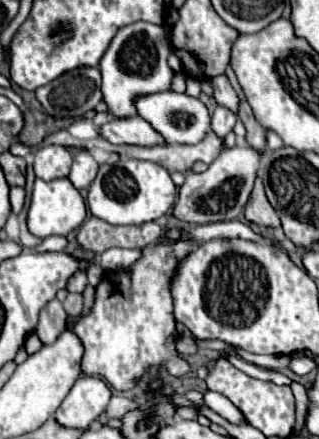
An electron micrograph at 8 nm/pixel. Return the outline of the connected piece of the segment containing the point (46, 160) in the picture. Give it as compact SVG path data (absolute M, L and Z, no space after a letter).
M49 145L49 147L41 147L35 153L35 175L43 181L51 181L51 179L61 179L67 177L71 171L71 163L73 163L73 155L61 147L61 145Z

